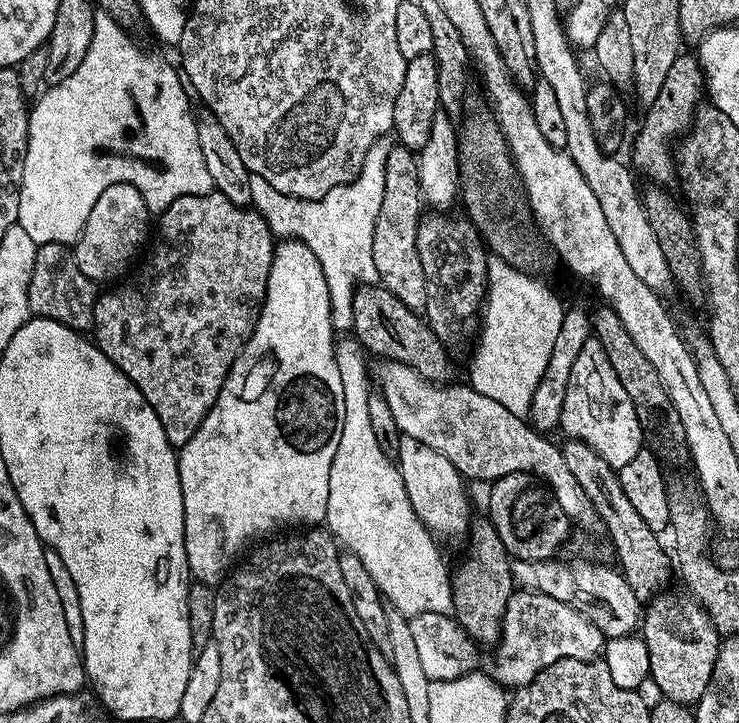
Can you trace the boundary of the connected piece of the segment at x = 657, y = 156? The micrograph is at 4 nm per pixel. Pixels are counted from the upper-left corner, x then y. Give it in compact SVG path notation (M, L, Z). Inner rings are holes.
M681 54L674 62L674 66L670 66L670 70L666 74L666 82L662 82L662 86L658 90L658 98L654 98L654 102L647 105L645 112L648 113L645 114L644 121L640 124L640 133L637 134L636 141L632 144L630 164L637 173L649 172L656 179L653 181L660 186L669 183L667 181L668 168L664 165L667 160L668 163L670 160L668 143L672 139L675 141L685 131L686 125L695 117L696 109L705 92L704 70L699 59L695 55ZM684 123L686 123L685 128ZM680 131L682 132L679 134Z

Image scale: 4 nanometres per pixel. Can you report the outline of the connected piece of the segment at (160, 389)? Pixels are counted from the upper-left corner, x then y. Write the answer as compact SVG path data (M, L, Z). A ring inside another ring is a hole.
M215 190L209 192L207 196L178 198L167 210L159 213L157 220L160 221L157 224L155 221L154 235L151 237L150 247L147 249L149 252L148 257L144 260L144 265L140 269L137 267L123 282L109 287L112 288L109 292L101 291L97 295L96 309L92 315L92 328L94 333L96 332L96 336L94 335L96 347L102 350L102 354L106 354L106 358L110 358L120 367L122 374L126 374L126 378L130 378L130 382L134 382L134 386L138 386L138 390L146 398L146 402L150 402L154 414L158 414L158 422L162 422L162 430L166 430L168 441L174 446L183 446L186 442L190 442L194 430L198 430L198 426L202 426L202 418L206 418L206 414L214 406L230 366L240 357L240 351L244 349L244 344L256 329L256 323L266 298L266 286L270 278L272 259L276 253L276 244L270 226L257 211L248 206L235 205L234 202L230 202L230 199Z

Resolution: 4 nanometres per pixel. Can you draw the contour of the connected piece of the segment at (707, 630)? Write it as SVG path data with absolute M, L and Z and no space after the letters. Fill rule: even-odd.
M664 594L655 595L649 601L649 608L647 605L642 612L642 638L650 654L648 675L658 682L658 690L662 690L664 699L692 706L702 698L702 694L706 694L722 637L712 625L708 613L691 595L660 595Z

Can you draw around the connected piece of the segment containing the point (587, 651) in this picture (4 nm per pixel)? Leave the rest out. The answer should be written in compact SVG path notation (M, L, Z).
M517 589L513 591L510 602L506 602L506 614L500 624L500 642L495 645L496 652L496 672L494 676L505 689L515 690L525 688L541 670L546 666L553 665L556 661L566 658L575 660L593 660L602 651L606 643L606 636L601 630L586 617L582 616L577 607L564 602L559 602L556 598L532 592L528 589Z

